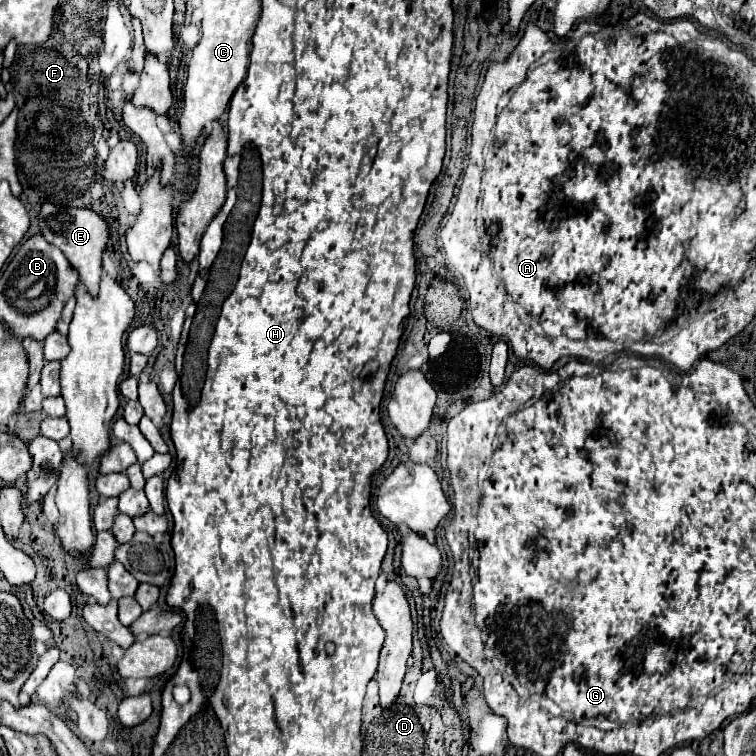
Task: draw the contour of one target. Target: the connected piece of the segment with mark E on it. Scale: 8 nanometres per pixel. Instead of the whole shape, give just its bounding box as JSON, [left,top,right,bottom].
[39,202,109,296]

